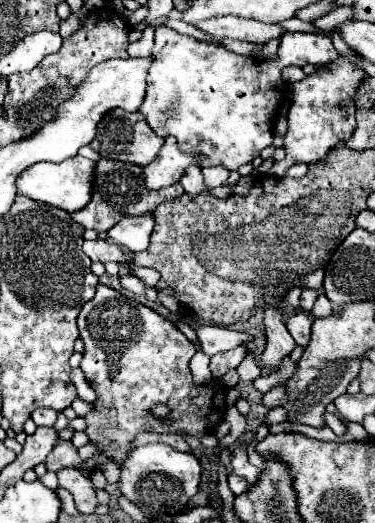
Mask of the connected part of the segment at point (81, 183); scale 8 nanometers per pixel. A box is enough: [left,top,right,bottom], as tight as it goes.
[17,156,95,212]

